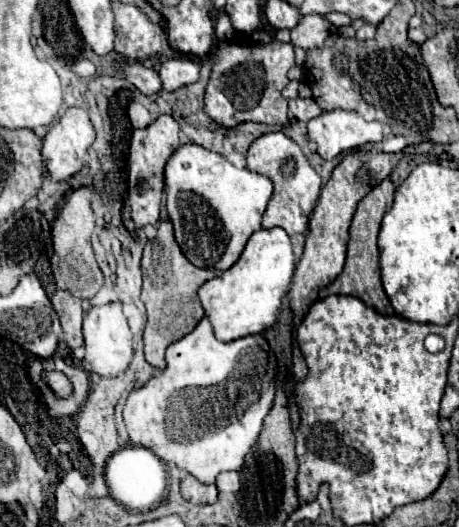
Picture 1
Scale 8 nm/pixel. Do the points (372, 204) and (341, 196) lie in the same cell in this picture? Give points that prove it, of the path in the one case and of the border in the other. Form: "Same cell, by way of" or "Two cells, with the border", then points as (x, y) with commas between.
Two cells, with the border (346, 261), (350, 226), (358, 204), (376, 186), (389, 179)

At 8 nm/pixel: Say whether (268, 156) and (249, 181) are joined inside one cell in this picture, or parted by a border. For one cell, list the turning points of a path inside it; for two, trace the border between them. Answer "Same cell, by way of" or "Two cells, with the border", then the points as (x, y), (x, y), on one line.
Two cells, with the border (247, 167), (252, 172), (267, 176), (274, 185), (270, 203), (263, 215), (262, 229)

